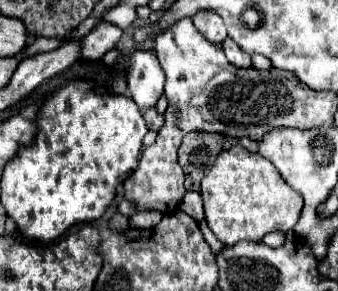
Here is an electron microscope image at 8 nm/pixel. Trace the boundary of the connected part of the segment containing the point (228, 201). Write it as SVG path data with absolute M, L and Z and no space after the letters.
M231 146L229 150L223 150L213 168L205 174L201 182L201 196L205 202L205 220L211 232L223 242L223 246L233 246L241 240L261 242L265 234L269 232L289 232L297 224L301 216L303 200L301 196L281 178L277 168L263 158L259 152L249 152L243 146Z

